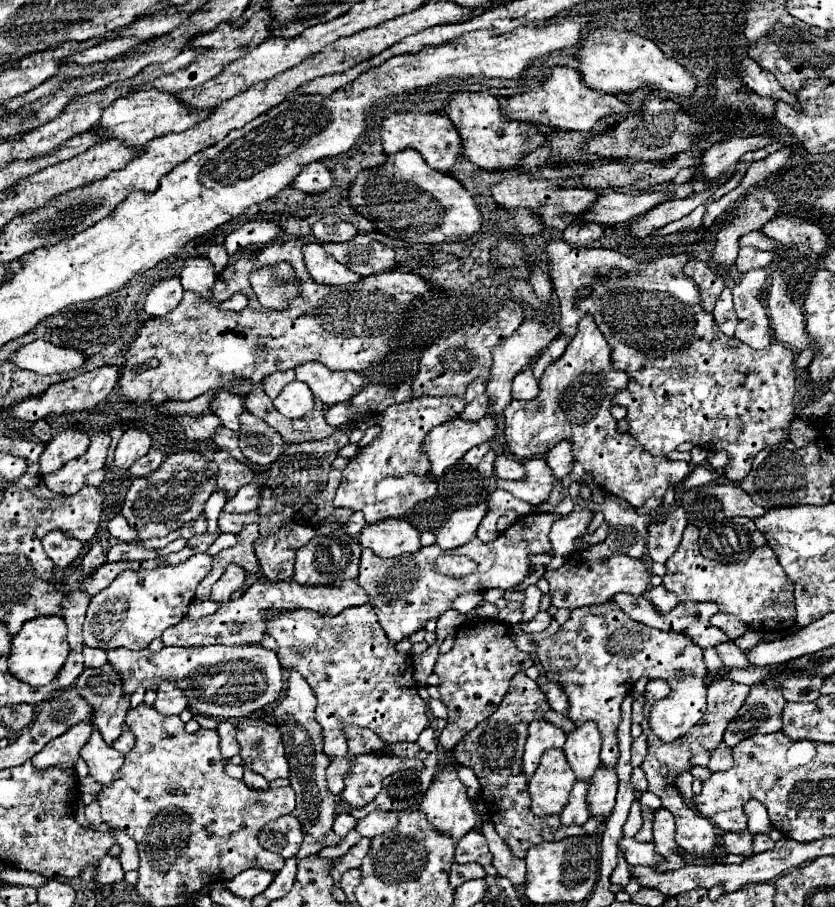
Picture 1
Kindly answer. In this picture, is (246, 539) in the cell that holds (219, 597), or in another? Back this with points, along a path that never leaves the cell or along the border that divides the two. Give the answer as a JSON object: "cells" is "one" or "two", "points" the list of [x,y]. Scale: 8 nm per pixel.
{"cells":"two","points":[[211,598],[214,583],[220,579],[221,574],[224,573],[230,563],[237,563],[244,571],[247,571],[249,576]]}

